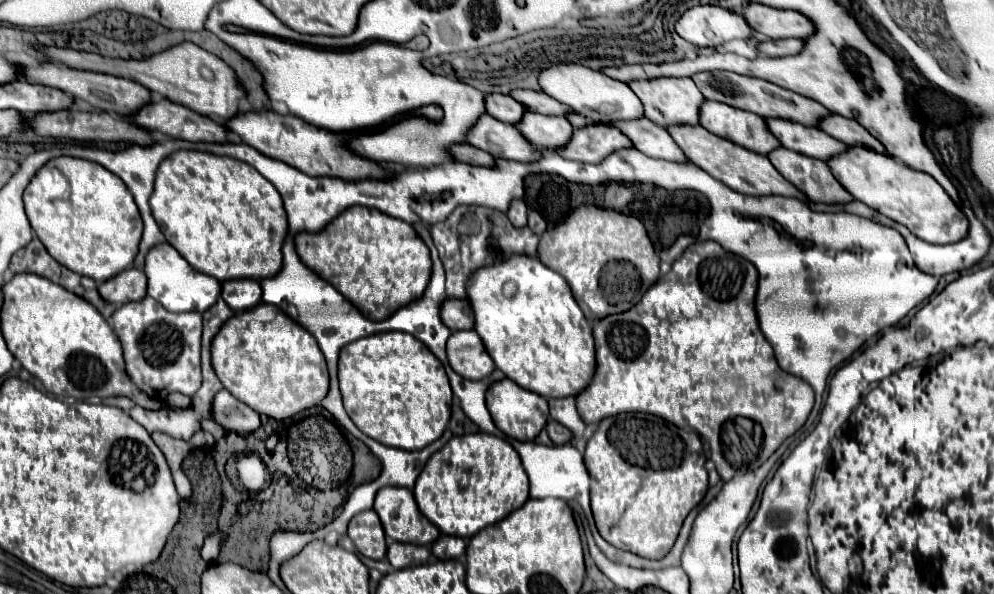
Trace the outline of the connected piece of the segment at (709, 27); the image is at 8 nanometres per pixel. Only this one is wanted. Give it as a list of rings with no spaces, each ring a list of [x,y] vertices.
[[[695,6],[689,8],[677,22],[675,32],[703,48],[703,46],[721,46],[735,38],[749,38],[749,26],[743,20],[743,16],[737,16],[735,12],[729,12],[719,6]]]

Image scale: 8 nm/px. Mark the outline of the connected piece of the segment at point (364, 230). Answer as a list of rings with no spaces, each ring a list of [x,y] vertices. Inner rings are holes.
[[[351,206],[319,232],[299,232],[295,250],[301,262],[351,300],[367,318],[383,320],[423,292],[431,276],[429,248],[403,220],[379,210]]]

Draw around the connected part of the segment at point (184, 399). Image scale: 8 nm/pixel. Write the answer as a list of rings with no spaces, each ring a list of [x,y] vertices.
[[[171,393],[166,397],[165,402],[167,405],[172,407],[185,408],[185,406],[191,404],[191,397],[181,393]]]

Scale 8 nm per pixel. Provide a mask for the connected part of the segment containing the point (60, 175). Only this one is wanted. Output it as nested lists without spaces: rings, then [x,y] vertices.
[[[51,158],[23,192],[29,224],[47,252],[65,268],[105,282],[125,270],[137,252],[143,222],[131,192],[115,174],[83,158]]]

